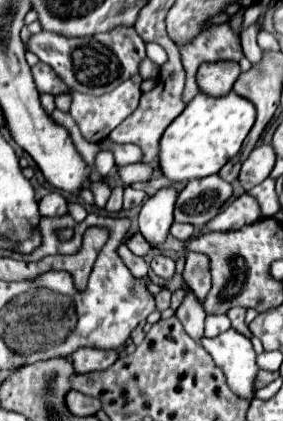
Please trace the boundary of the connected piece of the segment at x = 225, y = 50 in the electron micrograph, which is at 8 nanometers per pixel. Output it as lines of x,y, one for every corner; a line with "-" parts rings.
216,25
200,35
196,35
186,45
180,45
180,59
182,67
186,71
186,87
182,91
182,101
188,103
200,90
196,84
195,76
198,67
202,63
212,61
240,61
242,49
240,49
240,37
230,25

